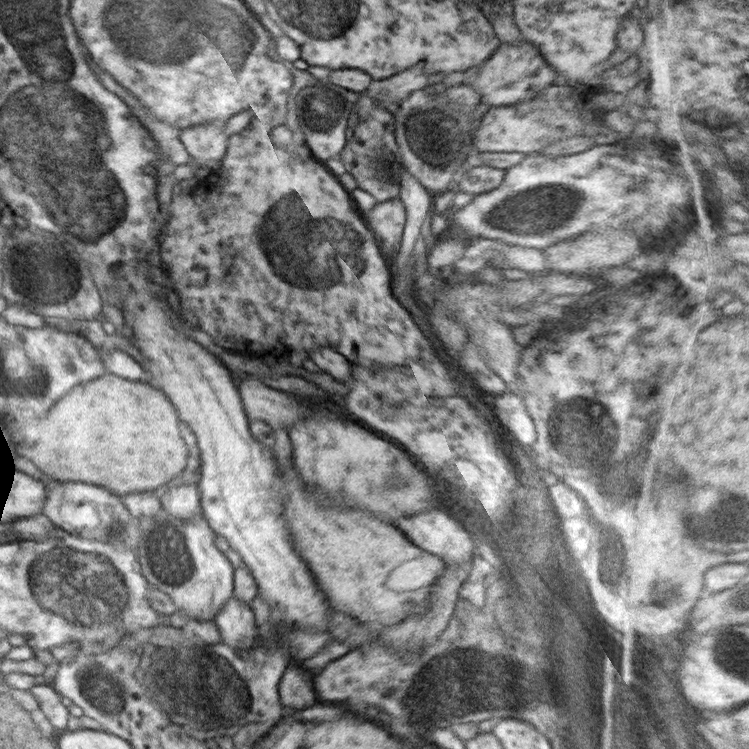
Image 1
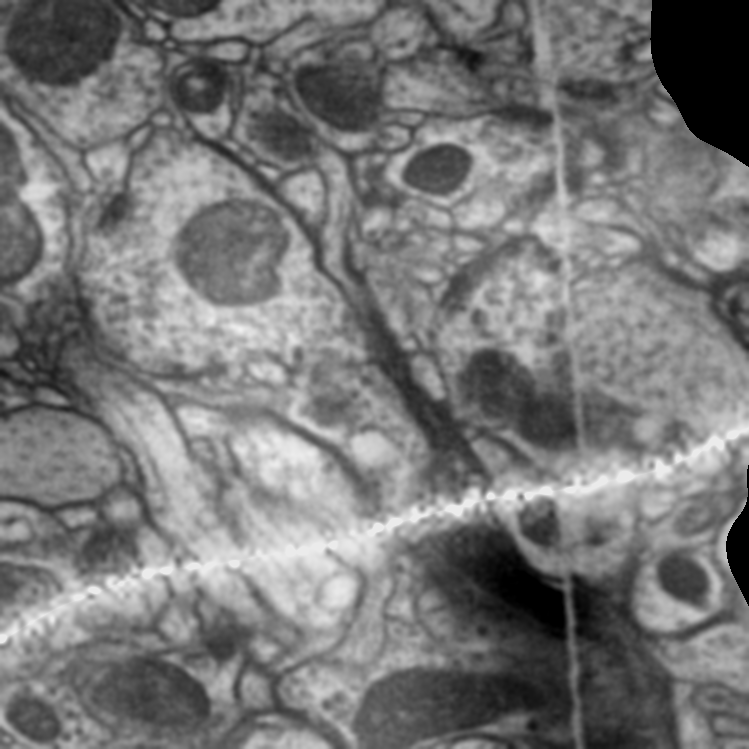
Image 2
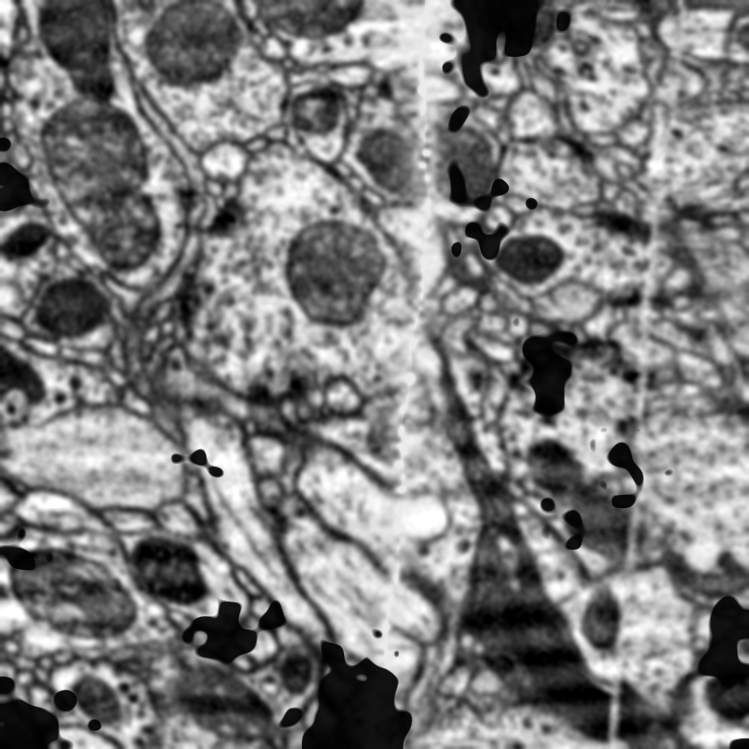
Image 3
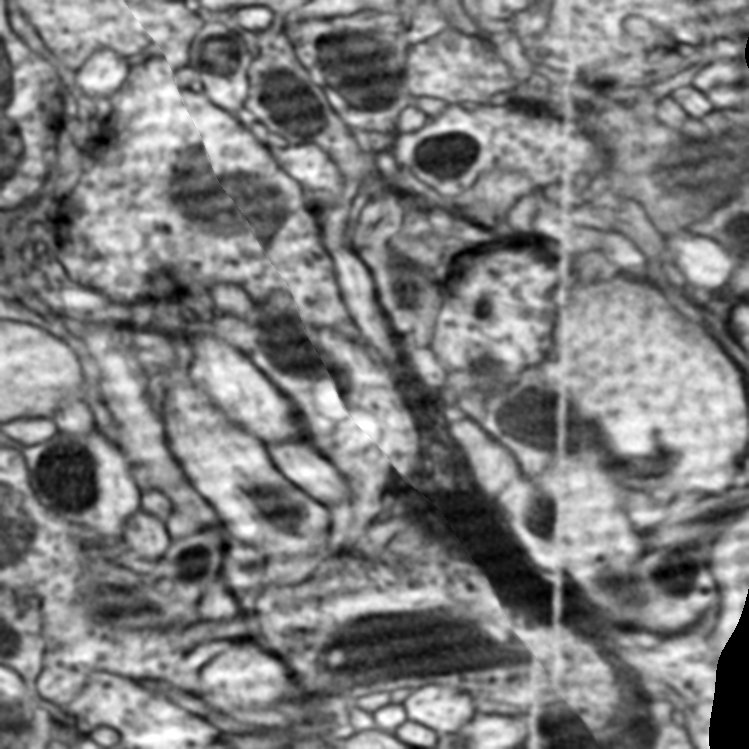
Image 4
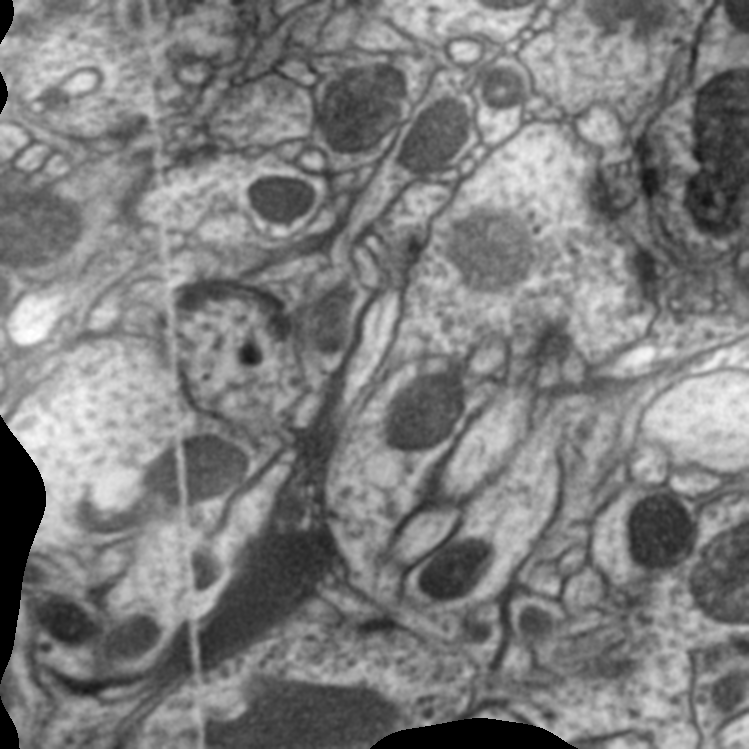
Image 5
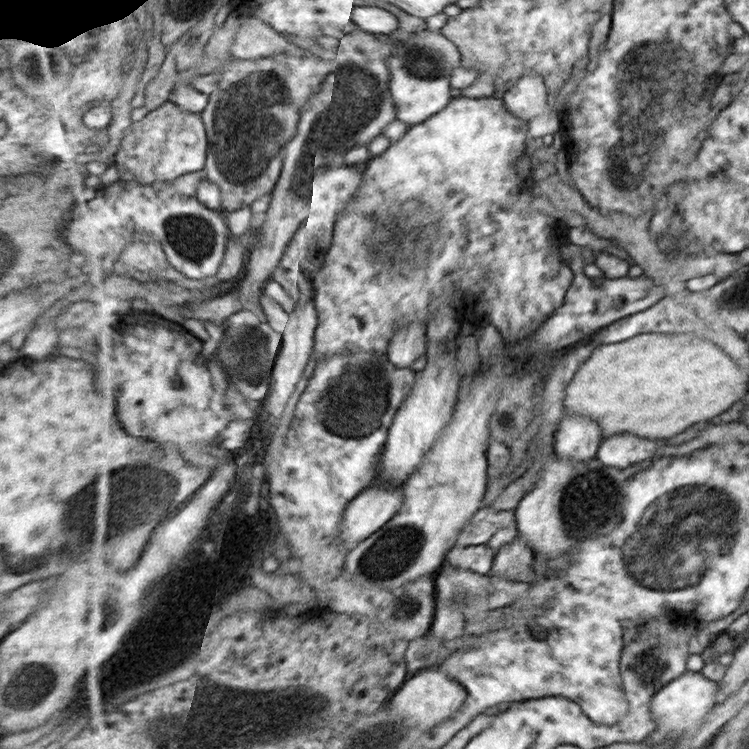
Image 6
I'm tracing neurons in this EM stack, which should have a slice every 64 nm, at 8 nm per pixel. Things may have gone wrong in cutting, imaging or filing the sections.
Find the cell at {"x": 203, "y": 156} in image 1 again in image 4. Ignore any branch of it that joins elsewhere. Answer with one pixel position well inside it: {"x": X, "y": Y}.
{"x": 100, "y": 76}

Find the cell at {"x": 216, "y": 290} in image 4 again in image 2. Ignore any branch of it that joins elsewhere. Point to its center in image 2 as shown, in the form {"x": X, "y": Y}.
{"x": 264, "y": 371}

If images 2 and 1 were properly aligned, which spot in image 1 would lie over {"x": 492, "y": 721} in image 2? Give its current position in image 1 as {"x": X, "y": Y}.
{"x": 537, "y": 712}

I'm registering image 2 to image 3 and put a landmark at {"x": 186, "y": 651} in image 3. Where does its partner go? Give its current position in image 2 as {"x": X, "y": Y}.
{"x": 113, "y": 648}

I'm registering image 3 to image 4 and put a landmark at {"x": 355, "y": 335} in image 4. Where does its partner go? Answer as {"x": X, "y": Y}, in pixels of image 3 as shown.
{"x": 428, "y": 417}

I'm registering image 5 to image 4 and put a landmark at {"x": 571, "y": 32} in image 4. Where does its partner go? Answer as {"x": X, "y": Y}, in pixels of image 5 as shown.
{"x": 151, "y": 83}

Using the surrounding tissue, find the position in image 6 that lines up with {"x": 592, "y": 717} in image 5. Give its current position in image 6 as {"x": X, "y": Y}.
{"x": 524, "y": 678}

